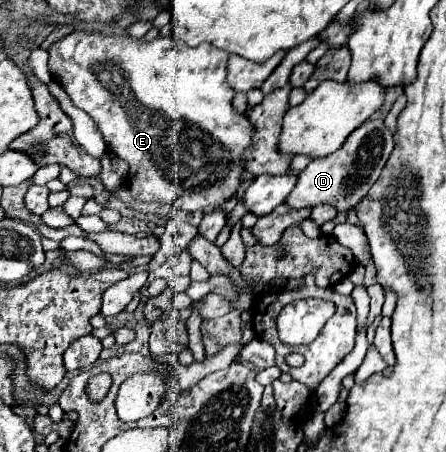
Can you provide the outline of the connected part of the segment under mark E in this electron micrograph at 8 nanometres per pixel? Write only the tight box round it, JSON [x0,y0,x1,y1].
[47,31,253,211]

